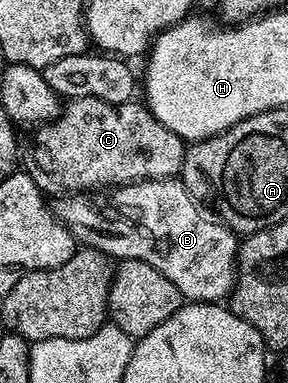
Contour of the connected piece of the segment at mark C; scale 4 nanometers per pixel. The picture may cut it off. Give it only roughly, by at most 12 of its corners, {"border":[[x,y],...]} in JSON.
{"border":[[70,100],[39,143],[67,193],[169,179],[185,141],[142,102]]}

